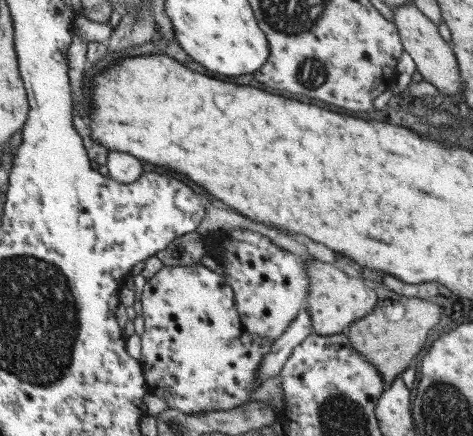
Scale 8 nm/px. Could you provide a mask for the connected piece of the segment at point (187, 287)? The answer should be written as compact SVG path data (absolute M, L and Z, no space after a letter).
M199 262L191 266L164 266L145 284L141 304L145 328L141 336L140 361L150 394L184 413L230 411L253 402L252 394L258 390L258 383L254 382L260 364L264 356L272 352L274 342L262 335L254 335L244 327L234 289L226 276Z

